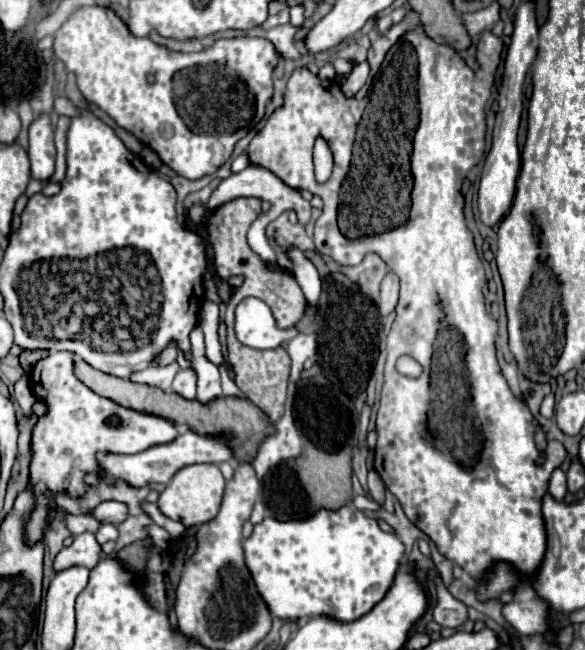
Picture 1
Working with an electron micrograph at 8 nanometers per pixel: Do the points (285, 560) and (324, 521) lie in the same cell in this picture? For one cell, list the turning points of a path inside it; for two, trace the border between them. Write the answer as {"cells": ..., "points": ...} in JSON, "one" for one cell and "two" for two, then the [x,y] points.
{"cells":"one","points":[[305,558]]}

